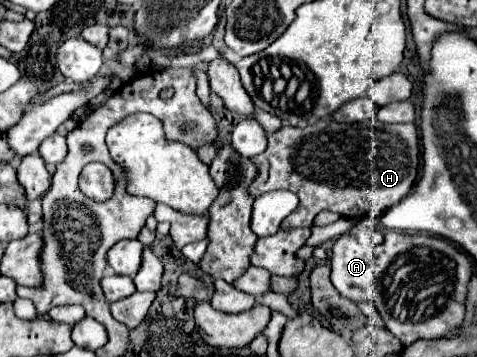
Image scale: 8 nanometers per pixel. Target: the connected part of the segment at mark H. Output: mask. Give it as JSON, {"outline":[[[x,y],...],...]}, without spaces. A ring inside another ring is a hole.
{"outline":[[[377,118],[367,120],[363,124],[337,124],[335,120],[317,120],[315,124],[309,124],[305,128],[283,126],[277,132],[267,134],[267,150],[263,152],[263,156],[269,162],[269,176],[266,165],[257,164],[255,158],[252,158],[258,173],[253,184],[249,186],[251,196],[257,198],[263,192],[271,190],[289,190],[299,196],[299,206],[283,220],[283,228],[311,226],[313,218],[321,210],[331,210],[345,218],[359,218],[365,216],[365,212],[371,218],[379,218],[387,208],[403,200],[417,180],[419,136],[415,124],[383,124]]]}

